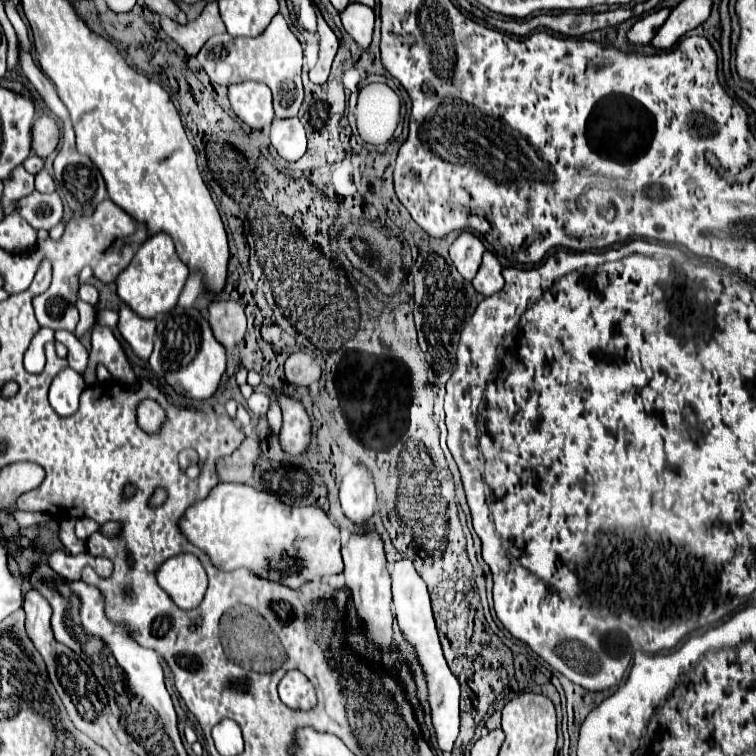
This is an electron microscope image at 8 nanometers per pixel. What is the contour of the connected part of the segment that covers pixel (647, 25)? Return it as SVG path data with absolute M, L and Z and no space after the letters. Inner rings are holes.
M658 9L642 19L638 19L626 33L626 39L630 45L646 45L654 33L658 31L658 27L666 21L666 15L670 13L670 9Z

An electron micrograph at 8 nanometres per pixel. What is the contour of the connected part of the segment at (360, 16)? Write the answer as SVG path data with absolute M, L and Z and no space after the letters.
M350 3L342 13L344 31L358 43L360 49L368 49L374 31L374 11L360 3Z

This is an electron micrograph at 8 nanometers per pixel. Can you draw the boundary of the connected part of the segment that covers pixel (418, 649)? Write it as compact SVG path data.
M400 559L394 565L390 565L390 577L392 577L392 593L394 593L394 609L396 609L398 627L402 631L402 637L406 639L406 643L414 649L416 659L422 667L424 679L428 679L426 681L428 683L428 703L430 703L430 715L432 715L432 725L436 731L438 747L442 751L450 753L454 747L454 741L458 737L458 731L460 731L460 709L458 709L460 707L460 683L452 675L450 667L442 655L426 583L416 573L414 563L410 559Z

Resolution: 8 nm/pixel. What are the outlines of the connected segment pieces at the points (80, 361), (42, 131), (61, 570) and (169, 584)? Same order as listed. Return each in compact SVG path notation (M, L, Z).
M56 331L56 341L62 341L68 349L68 361L74 371L82 374L88 365L88 351L70 331Z
M48 113L40 115L32 127L32 153L46 159L58 145L58 123Z
M56 549L54 553L48 555L48 565L64 579L70 581L78 581L82 567L90 563L90 555L88 553L78 553L78 555L70 555L64 549Z
M194 555L170 557L156 573L158 585L180 609L200 605L206 591L206 573Z

